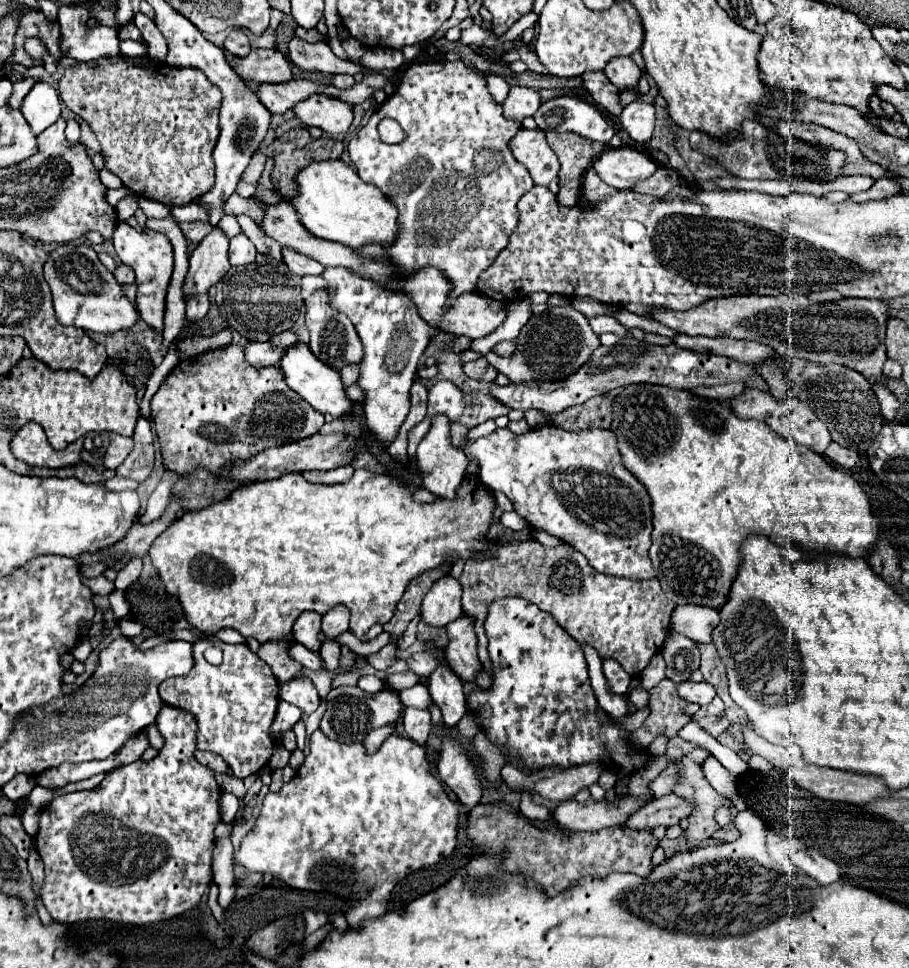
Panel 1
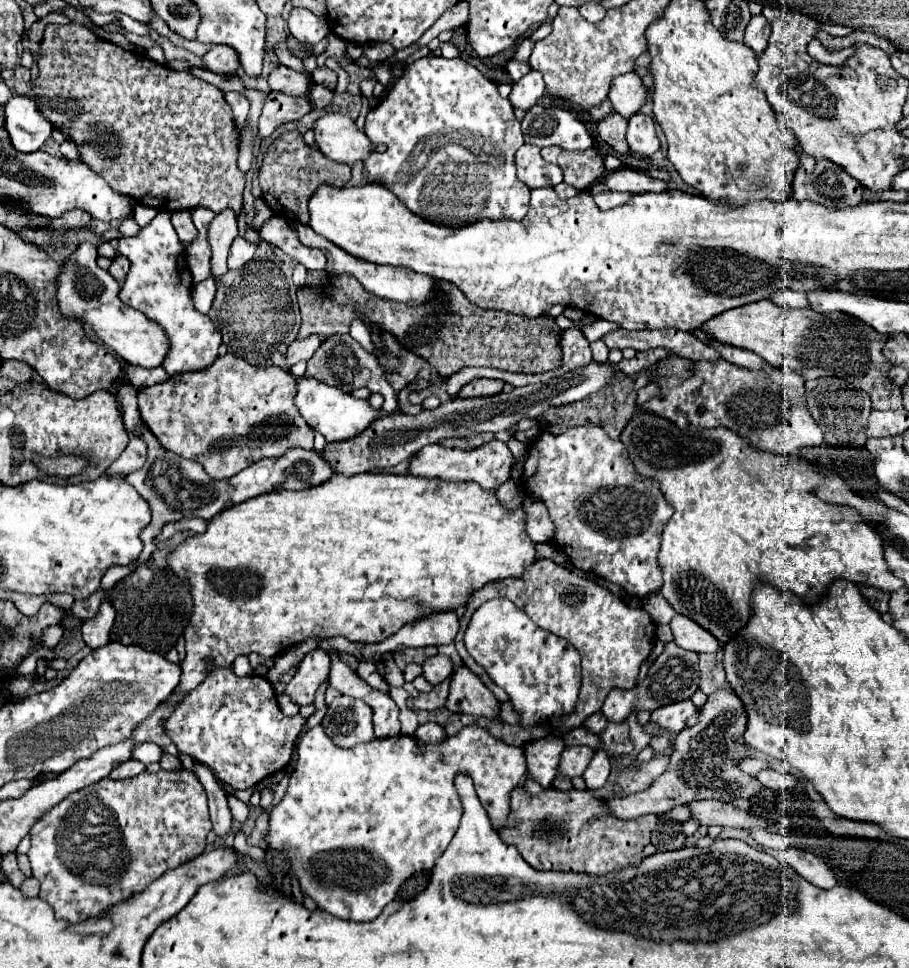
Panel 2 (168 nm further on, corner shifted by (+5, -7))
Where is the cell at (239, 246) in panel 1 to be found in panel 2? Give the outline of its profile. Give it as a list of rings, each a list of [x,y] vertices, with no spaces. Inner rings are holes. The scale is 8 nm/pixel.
[[[235,238],[235,242],[231,244],[231,250],[229,250],[229,268],[231,270],[235,270],[235,268],[241,268],[241,266],[245,266],[251,258],[253,258],[253,254],[255,254],[255,248],[257,248],[257,244],[253,244],[253,242],[247,242],[245,238]]]

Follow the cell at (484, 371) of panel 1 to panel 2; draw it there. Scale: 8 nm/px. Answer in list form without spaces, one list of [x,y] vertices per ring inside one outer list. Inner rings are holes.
[[[473,380],[467,386],[461,388],[459,396],[461,398],[487,398],[487,396],[495,396],[503,390],[503,382],[501,380]]]

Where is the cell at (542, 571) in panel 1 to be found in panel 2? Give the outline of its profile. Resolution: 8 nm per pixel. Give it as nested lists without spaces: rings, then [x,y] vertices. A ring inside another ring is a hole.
[[[537,560],[535,564],[531,564],[527,568],[523,578],[507,578],[501,582],[493,582],[493,584],[487,584],[483,590],[475,592],[467,604],[469,608],[467,608],[465,616],[461,618],[459,634],[455,636],[455,646],[457,646],[459,656],[463,658],[463,664],[473,674],[477,674],[481,678],[481,682],[485,682],[485,686],[497,696],[499,702],[507,702],[509,694],[503,688],[499,688],[497,684],[493,684],[493,680],[483,672],[483,666],[479,666],[467,654],[465,644],[463,644],[463,634],[469,626],[473,612],[483,602],[493,600],[493,598],[511,600],[537,626],[541,626],[543,630],[547,630],[555,636],[565,638],[581,654],[583,682],[581,682],[581,690],[579,690],[577,708],[569,716],[561,716],[561,720],[557,720],[557,724],[553,724],[553,728],[557,728],[559,732],[569,732],[569,730],[581,726],[581,722],[587,716],[599,712],[609,690],[633,688],[637,682],[637,676],[639,676],[639,666],[651,654],[651,646],[655,642],[655,624],[643,608],[627,606],[621,598],[617,598],[609,590],[597,586],[591,580],[577,576],[575,572],[569,572],[563,566],[557,566],[551,560]]]

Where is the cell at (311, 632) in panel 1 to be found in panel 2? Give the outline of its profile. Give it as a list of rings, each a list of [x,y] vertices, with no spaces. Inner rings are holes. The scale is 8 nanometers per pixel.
[[[311,650],[301,664],[297,666],[295,676],[289,680],[287,684],[287,694],[299,704],[311,704],[313,696],[319,688],[319,684],[323,684],[329,676],[329,656],[323,650]]]

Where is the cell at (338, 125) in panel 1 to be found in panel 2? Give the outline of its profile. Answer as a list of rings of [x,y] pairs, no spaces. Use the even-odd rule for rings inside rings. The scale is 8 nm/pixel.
[[[329,112],[321,120],[317,120],[317,124],[315,124],[315,140],[317,140],[319,150],[329,160],[339,162],[339,164],[347,164],[347,166],[353,166],[355,162],[363,162],[365,156],[369,156],[369,152],[379,150],[379,144],[373,144],[365,136],[365,132],[357,128],[355,120],[351,120],[347,114],[335,114],[335,112]]]

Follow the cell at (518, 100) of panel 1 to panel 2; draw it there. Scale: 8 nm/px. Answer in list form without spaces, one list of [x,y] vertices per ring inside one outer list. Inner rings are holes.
[[[531,70],[521,80],[515,82],[509,100],[513,106],[517,106],[521,110],[529,110],[531,106],[537,104],[537,100],[543,96],[543,92],[545,92],[545,82],[543,82],[541,72]]]

